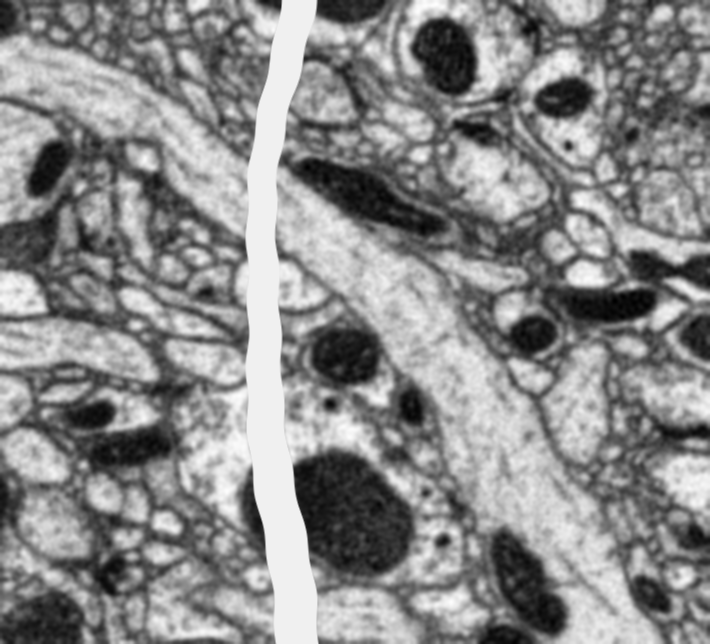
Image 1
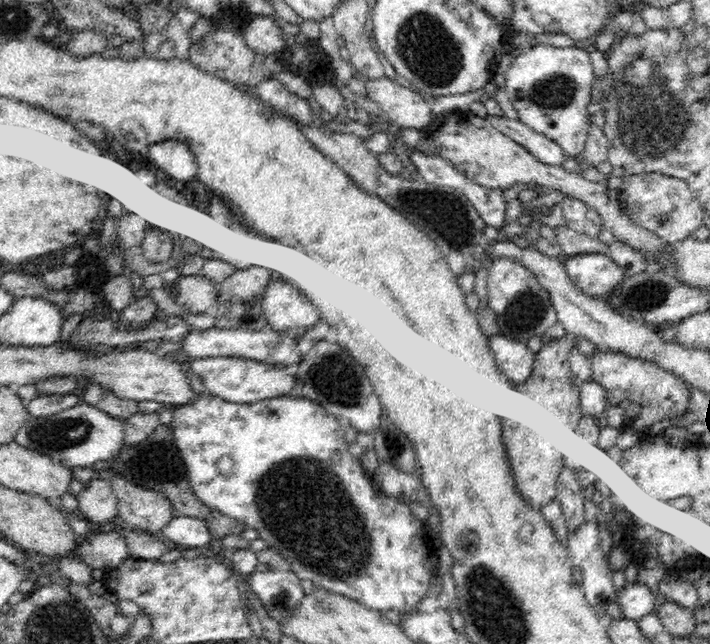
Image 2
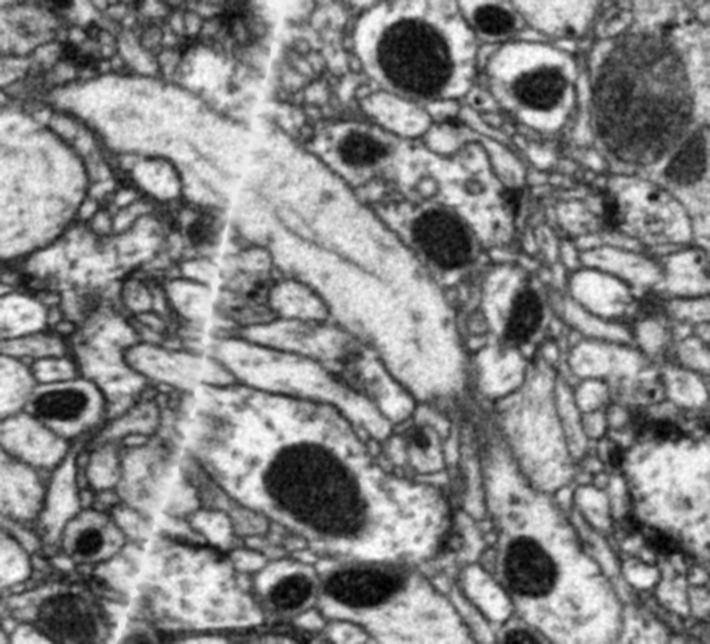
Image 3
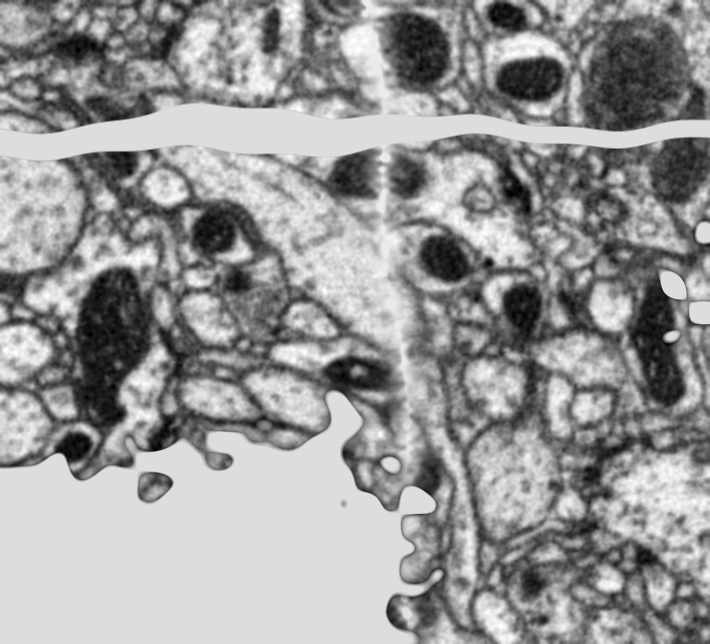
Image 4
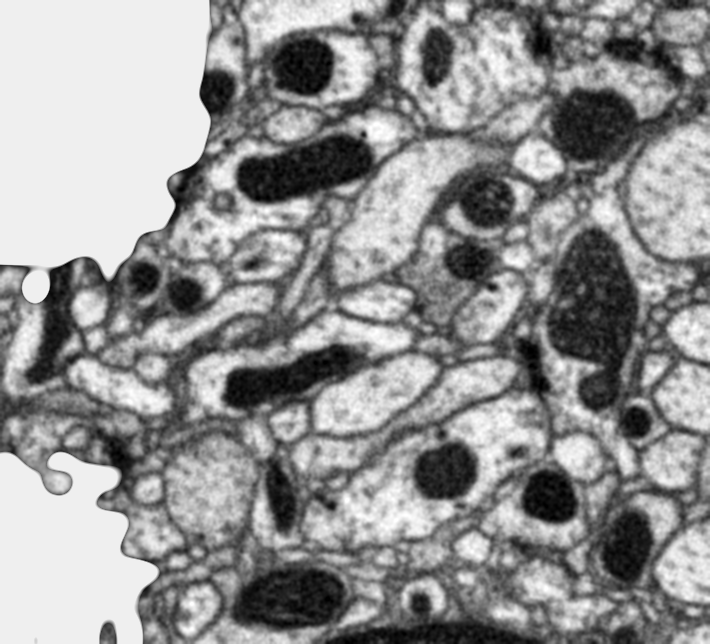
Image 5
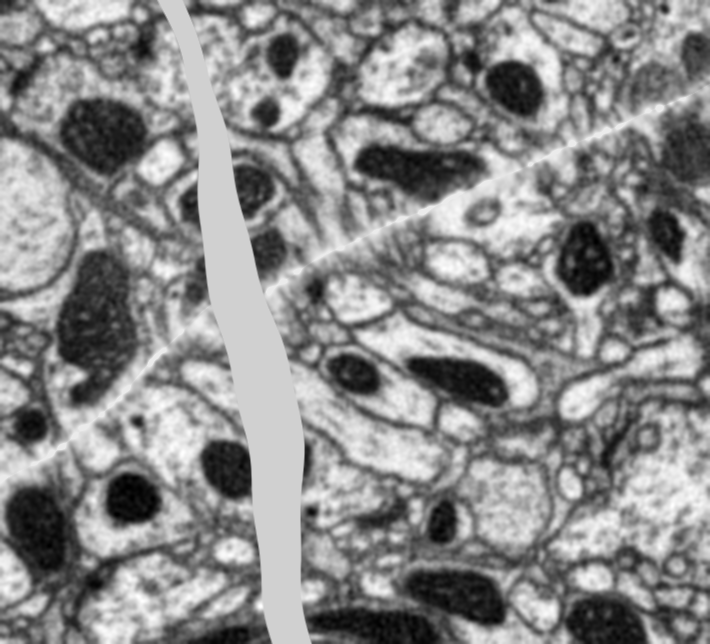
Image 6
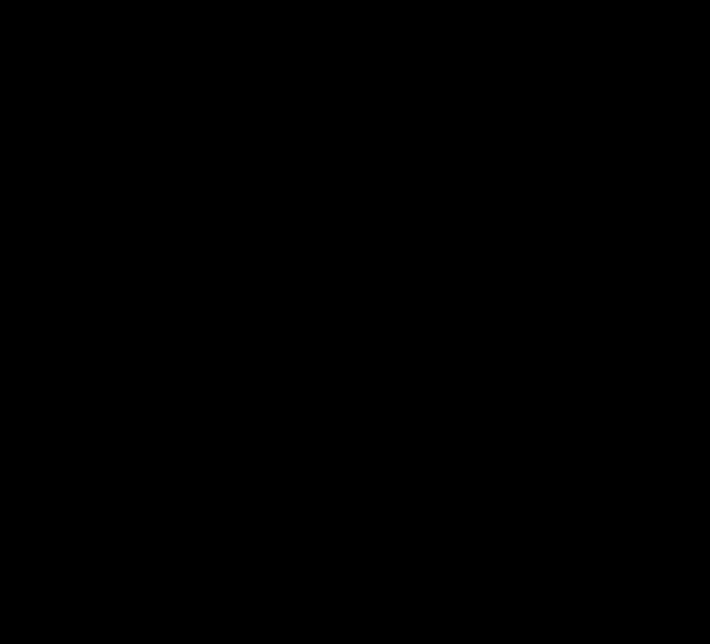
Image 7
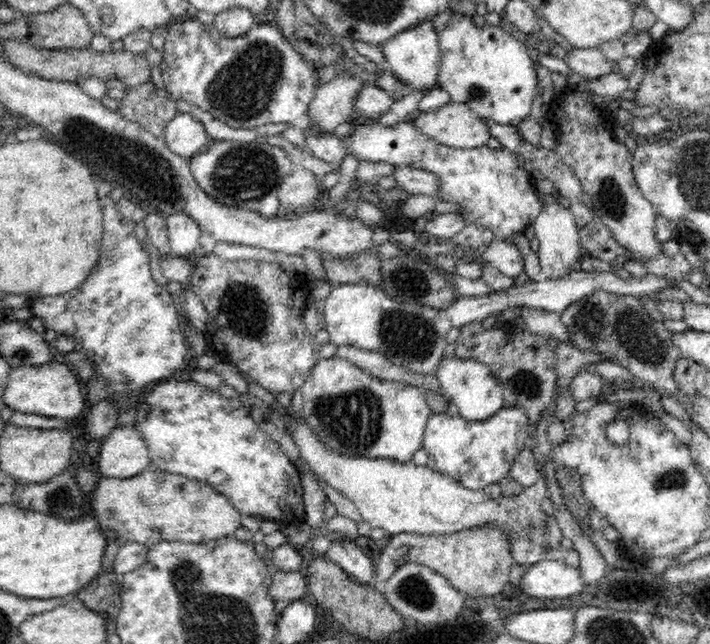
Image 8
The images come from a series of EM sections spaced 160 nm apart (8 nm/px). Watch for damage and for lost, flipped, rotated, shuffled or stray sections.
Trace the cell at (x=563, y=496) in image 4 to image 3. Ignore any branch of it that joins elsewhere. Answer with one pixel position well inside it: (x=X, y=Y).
(x=593, y=503)

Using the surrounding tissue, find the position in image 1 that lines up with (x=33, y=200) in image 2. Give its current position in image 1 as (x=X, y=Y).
(x=4, y=175)

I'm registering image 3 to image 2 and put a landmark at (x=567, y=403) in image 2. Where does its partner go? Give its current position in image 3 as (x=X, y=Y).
(x=570, y=406)

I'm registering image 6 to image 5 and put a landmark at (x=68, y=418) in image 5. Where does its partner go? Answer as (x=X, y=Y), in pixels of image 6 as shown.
(x=665, y=418)

